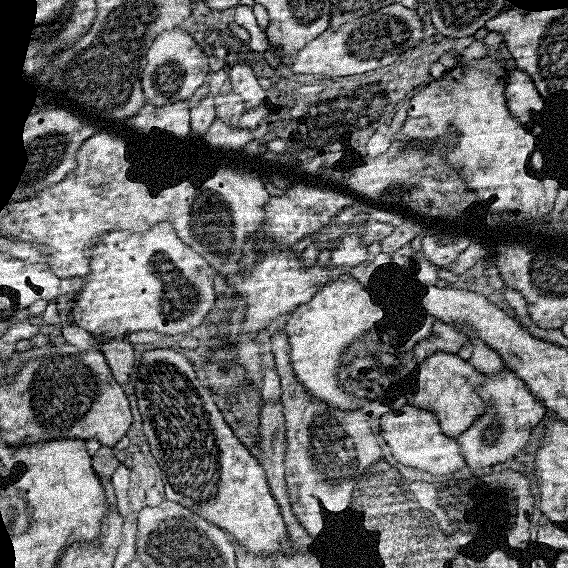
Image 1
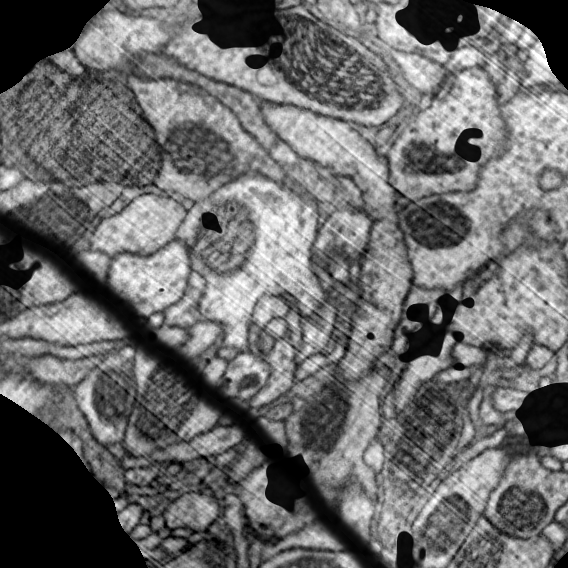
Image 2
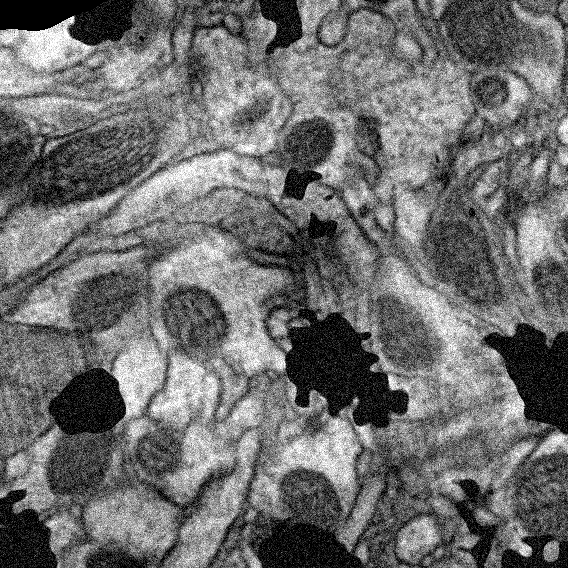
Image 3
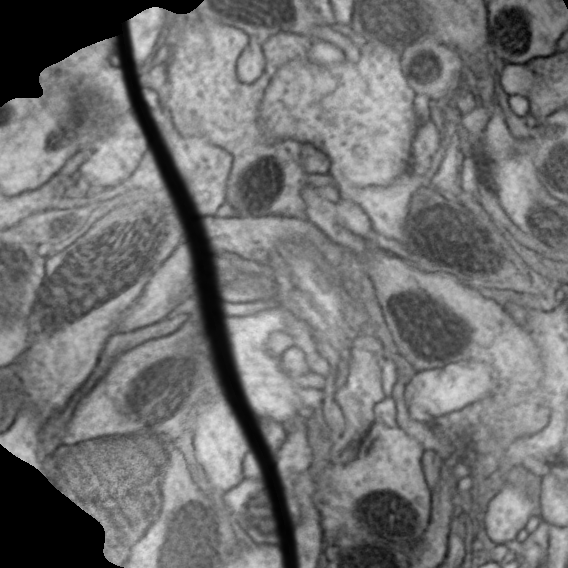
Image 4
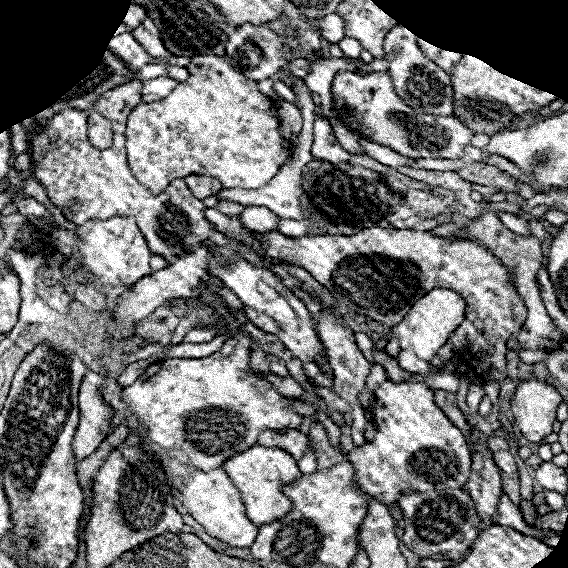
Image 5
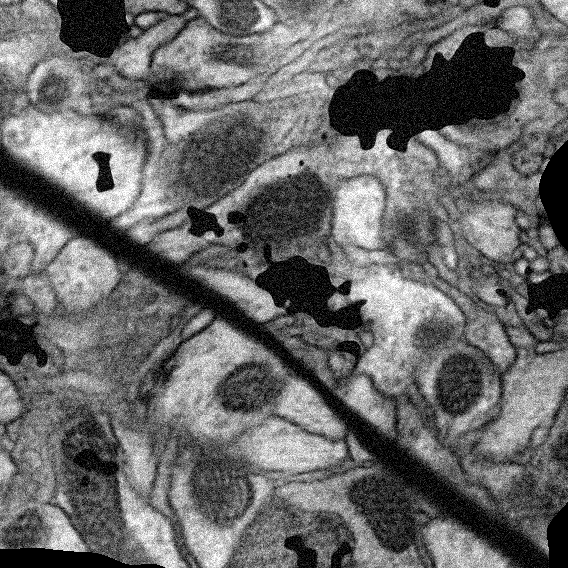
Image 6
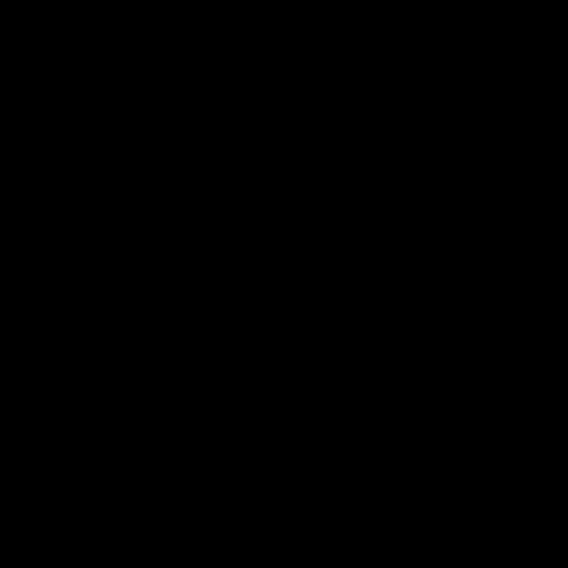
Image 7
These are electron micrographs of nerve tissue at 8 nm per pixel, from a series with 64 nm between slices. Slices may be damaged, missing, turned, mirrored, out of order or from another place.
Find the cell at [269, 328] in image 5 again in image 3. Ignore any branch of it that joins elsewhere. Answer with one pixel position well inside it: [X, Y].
[318, 299]

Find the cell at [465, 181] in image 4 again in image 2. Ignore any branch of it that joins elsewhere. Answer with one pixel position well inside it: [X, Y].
[488, 416]

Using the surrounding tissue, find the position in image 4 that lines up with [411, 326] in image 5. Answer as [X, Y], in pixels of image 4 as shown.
[439, 379]

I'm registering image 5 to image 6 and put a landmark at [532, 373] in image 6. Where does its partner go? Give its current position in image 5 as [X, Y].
[505, 544]

